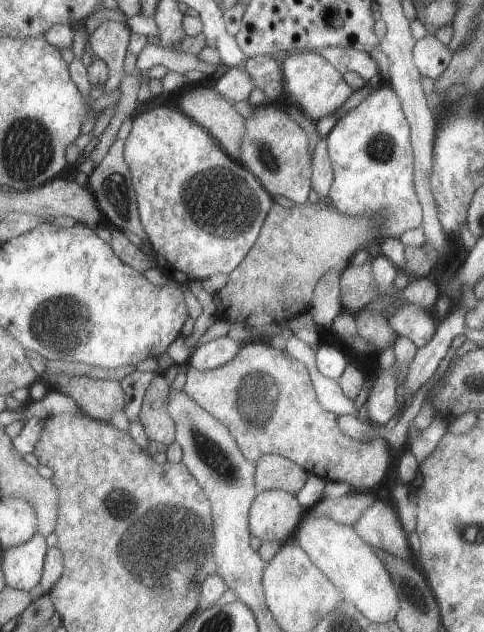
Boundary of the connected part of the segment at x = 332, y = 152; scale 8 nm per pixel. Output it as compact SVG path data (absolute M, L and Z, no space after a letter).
M391 87L372 91L355 109L336 122L326 136L334 181L330 201L340 213L354 217L382 215L380 240L400 238L408 229L421 228L423 209L415 192L411 127L402 101Z

